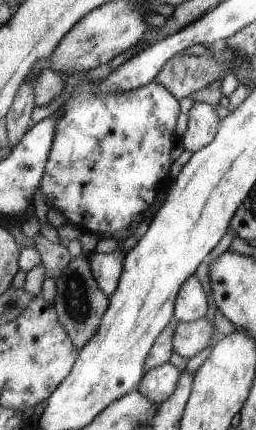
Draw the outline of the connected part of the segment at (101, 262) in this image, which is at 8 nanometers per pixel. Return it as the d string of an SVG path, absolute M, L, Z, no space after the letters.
M122 240L118 248L112 253L91 252L85 255L90 262L92 274L100 289L109 297L119 286L120 274L123 272L123 262L127 253L121 251Z

